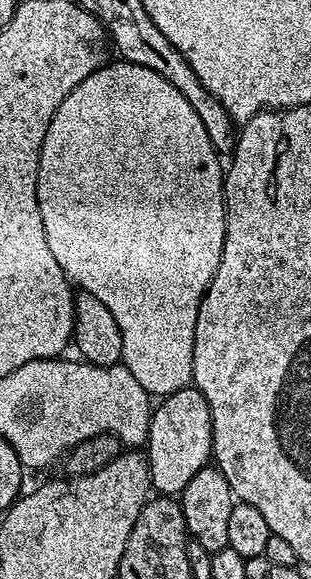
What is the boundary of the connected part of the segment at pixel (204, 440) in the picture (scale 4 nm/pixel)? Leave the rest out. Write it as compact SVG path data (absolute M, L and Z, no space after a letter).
M183 386L178 392L165 394L155 403L150 432L146 443L148 471L152 477L152 490L160 496L178 496L190 484L190 479L204 466L209 465L212 458L212 421L210 420L210 404L206 404L206 396L195 386Z

